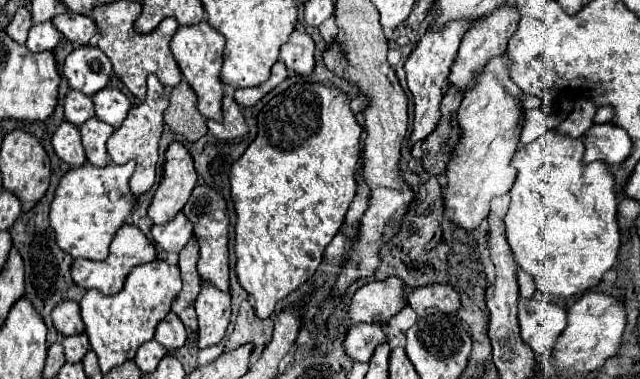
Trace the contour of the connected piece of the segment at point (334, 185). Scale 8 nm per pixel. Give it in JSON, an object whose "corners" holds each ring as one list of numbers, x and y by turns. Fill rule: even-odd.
{"corners":[[297,83,293,87,289,87,285,93,273,97,263,111,257,117,257,127,259,133,255,137,255,141,247,147,247,151,243,153,241,159,237,159,231,167,231,197,235,201,235,211,237,211,237,225,235,225,235,255,237,255,237,277,241,287,255,299,255,315,259,319,267,319,273,311,277,301,285,299,289,293,293,293,297,287,301,287,319,267,319,263,323,261,323,249,331,243,331,239,335,237,335,233,341,229,343,221,345,221,345,213,357,193,357,179,355,173,359,169,359,157,363,151,363,143,361,143,361,135,363,135,363,127,357,123,353,111,349,109,349,97,345,93,341,93,339,89,331,87,331,85,323,85,323,83]]}

